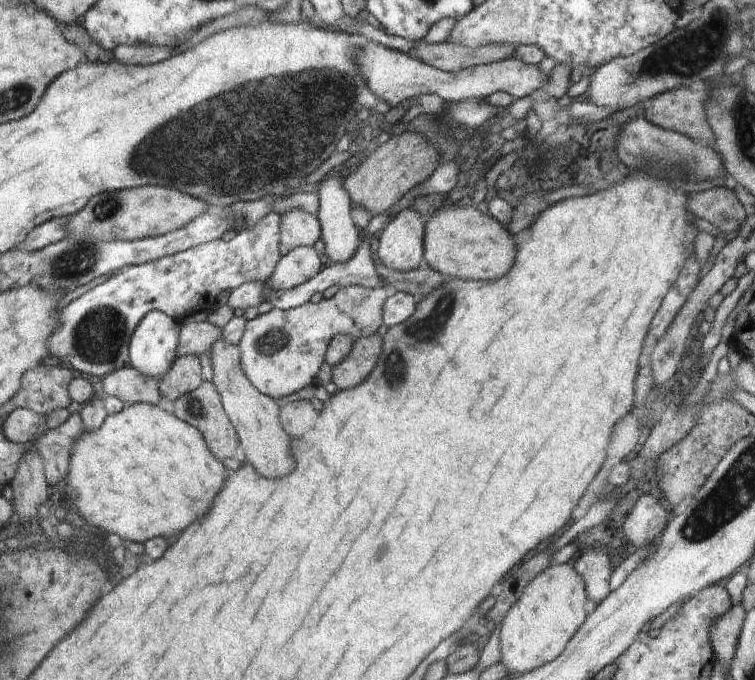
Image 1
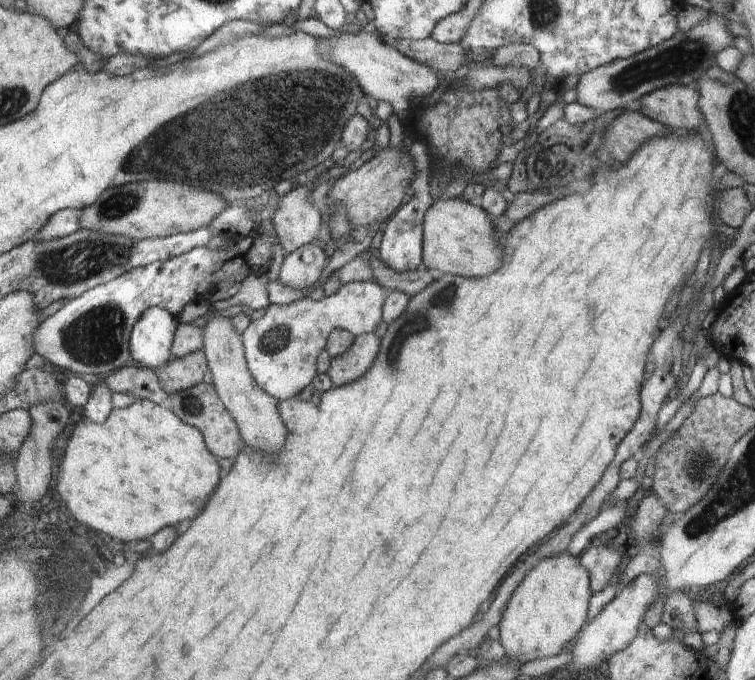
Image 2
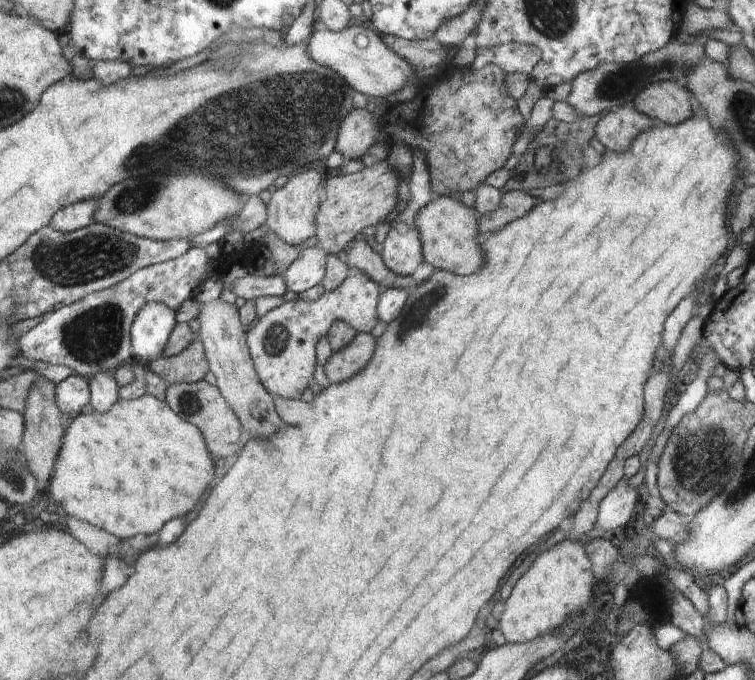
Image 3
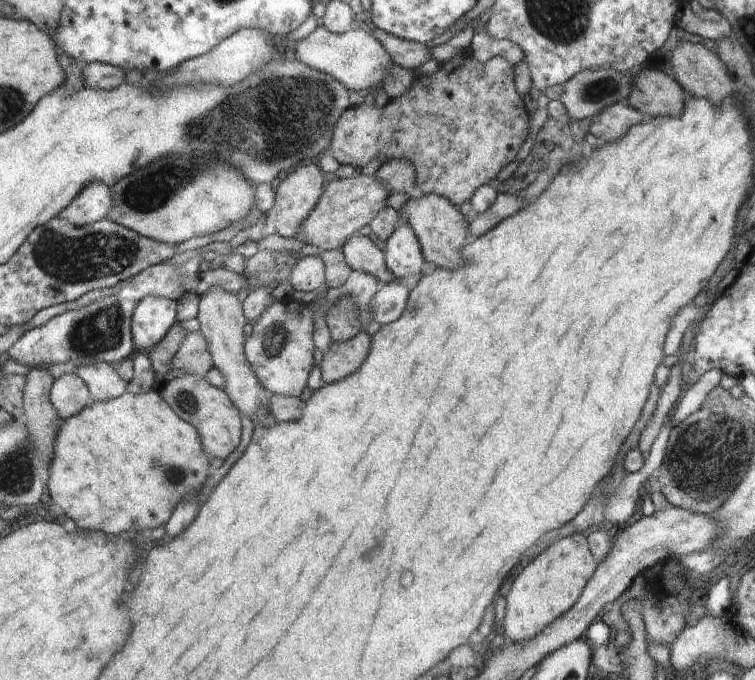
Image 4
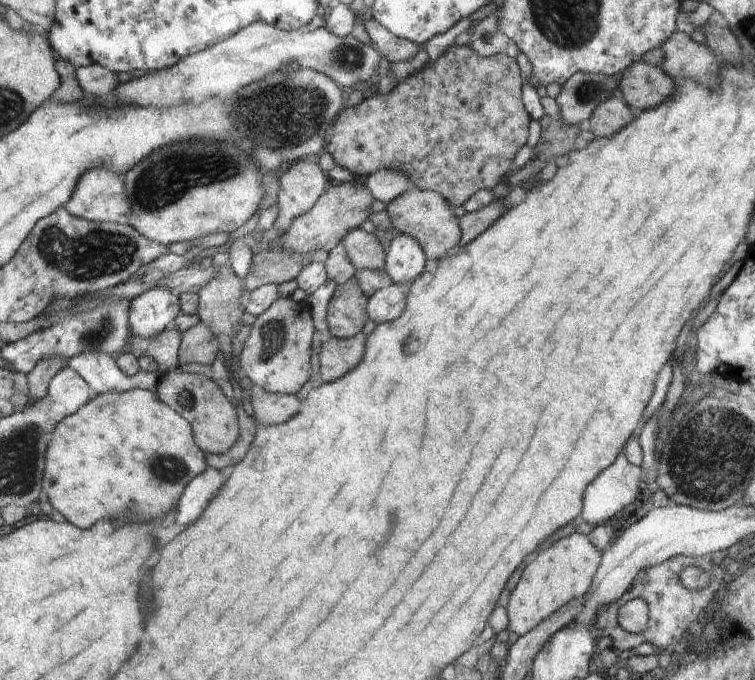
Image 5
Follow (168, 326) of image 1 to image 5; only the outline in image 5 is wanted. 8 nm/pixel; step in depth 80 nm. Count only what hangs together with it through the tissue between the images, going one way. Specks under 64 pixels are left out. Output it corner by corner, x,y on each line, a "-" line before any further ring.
166,288
144,291
129,302
129,329
134,336
160,336
181,311
180,298

